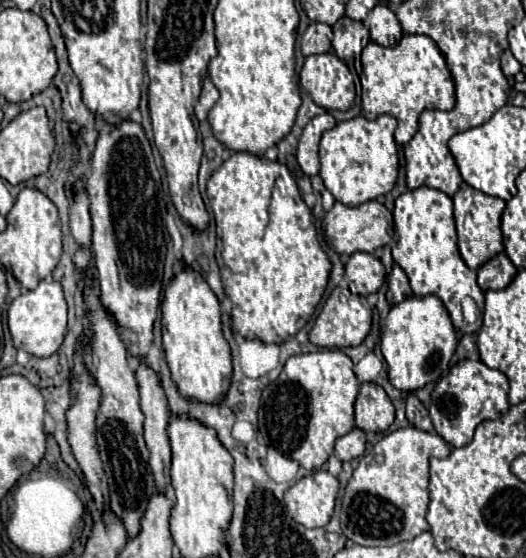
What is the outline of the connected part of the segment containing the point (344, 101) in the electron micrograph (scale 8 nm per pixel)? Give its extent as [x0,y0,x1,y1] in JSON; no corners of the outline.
[300,53,356,111]

